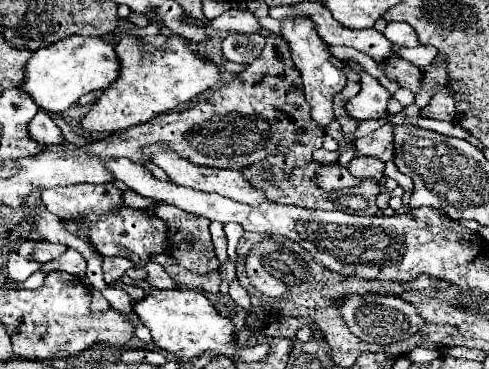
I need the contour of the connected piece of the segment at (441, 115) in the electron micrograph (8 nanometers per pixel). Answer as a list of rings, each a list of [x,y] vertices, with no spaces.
[[[438,88],[436,94],[432,96],[430,104],[426,108],[422,108],[424,118],[448,120],[448,122],[454,120],[454,112],[456,112],[456,106],[454,106],[454,100],[446,88]]]

